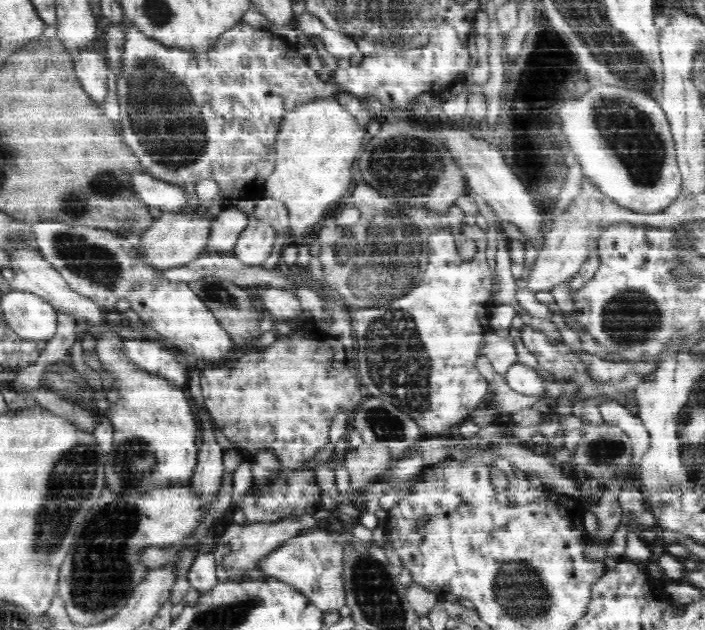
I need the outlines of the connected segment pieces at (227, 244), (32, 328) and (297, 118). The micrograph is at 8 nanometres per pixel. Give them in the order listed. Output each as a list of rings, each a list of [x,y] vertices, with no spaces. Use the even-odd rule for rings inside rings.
[[[230,203],[216,218],[212,218],[204,252],[230,253],[238,242],[240,232],[250,224],[251,219],[248,213]]]
[[[9,290],[1,307],[7,325],[24,340],[46,342],[56,334],[57,310],[39,295],[28,291]]]
[[[321,98],[296,107],[288,112],[279,128],[276,139],[276,164],[264,184],[265,195],[284,203],[288,209],[289,236],[293,243],[302,243],[302,236],[312,234],[319,226],[318,222],[336,208],[338,202],[357,180],[355,169],[358,167],[360,154],[366,148],[370,136],[364,132],[358,121],[334,98]]]

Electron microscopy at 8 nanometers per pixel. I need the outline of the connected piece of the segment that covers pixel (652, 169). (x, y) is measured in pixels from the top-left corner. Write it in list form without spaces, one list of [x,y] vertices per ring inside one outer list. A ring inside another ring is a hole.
[[[594,83],[594,86],[591,88],[592,94],[582,96],[580,100],[570,100],[570,102],[562,104],[562,108],[560,108],[562,130],[564,130],[566,138],[568,138],[568,144],[570,144],[570,148],[572,148],[571,152],[576,154],[576,158],[571,158],[571,160],[576,160],[580,163],[583,175],[588,177],[588,180],[592,181],[592,184],[596,185],[596,188],[600,189],[600,192],[612,198],[613,201],[616,201],[618,205],[623,206],[625,209],[650,214],[660,212],[661,210],[668,208],[668,206],[681,196],[680,190],[682,190],[682,175],[680,174],[677,164],[676,146],[671,135],[671,126],[660,102],[652,99],[652,96],[646,95],[644,92],[626,90],[624,87]]]

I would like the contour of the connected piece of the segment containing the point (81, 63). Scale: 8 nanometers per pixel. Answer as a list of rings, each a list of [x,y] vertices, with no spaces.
[[[94,49],[84,50],[84,54],[73,58],[73,69],[78,74],[80,84],[84,86],[84,90],[88,92],[90,98],[94,102],[98,102],[98,106],[102,110],[104,110],[104,98],[109,91],[106,63],[107,59],[102,58]]]

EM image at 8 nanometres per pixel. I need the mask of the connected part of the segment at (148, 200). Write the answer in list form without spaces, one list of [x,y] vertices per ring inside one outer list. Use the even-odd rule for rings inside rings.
[[[134,172],[130,176],[132,193],[150,209],[158,208],[162,213],[180,213],[184,204],[189,204],[188,193],[178,185],[158,180],[145,172]]]

